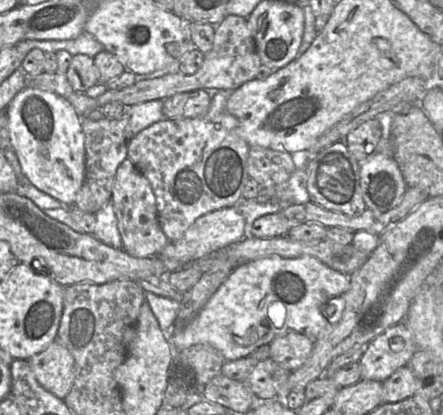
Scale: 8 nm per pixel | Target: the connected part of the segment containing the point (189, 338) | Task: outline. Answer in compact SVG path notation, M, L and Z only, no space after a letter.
M303 255L296 258L269 256L238 264L222 282L196 317L181 331L169 332L169 342L174 352L197 344L207 344L217 349L225 360L249 356L259 346L269 344L274 338L289 331L296 331L312 340L341 318L341 306L337 309L330 300L341 297L350 287L350 276L336 271L319 259Z

